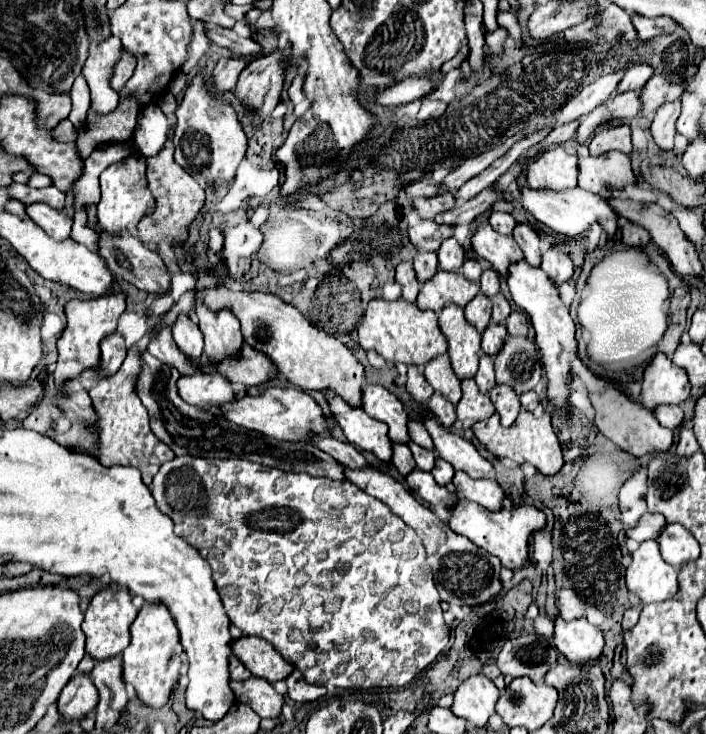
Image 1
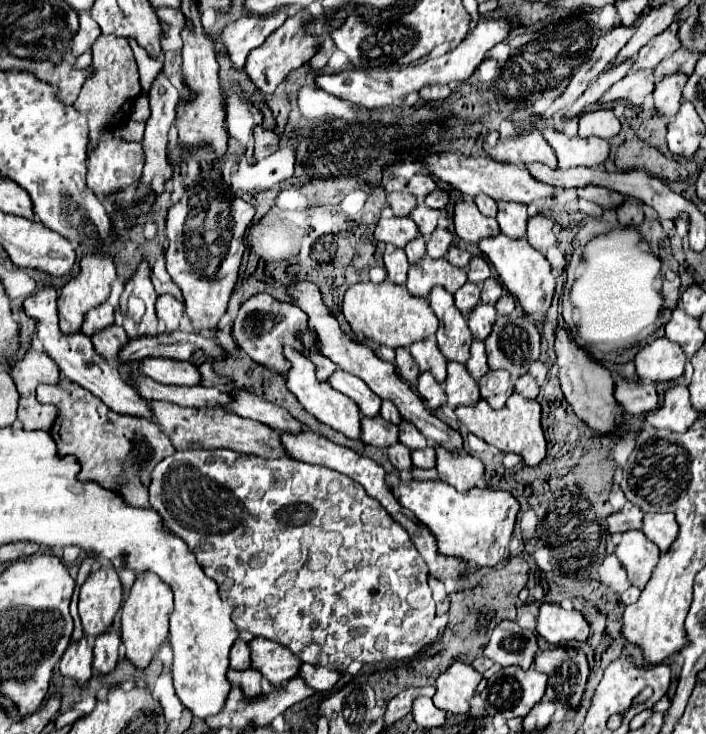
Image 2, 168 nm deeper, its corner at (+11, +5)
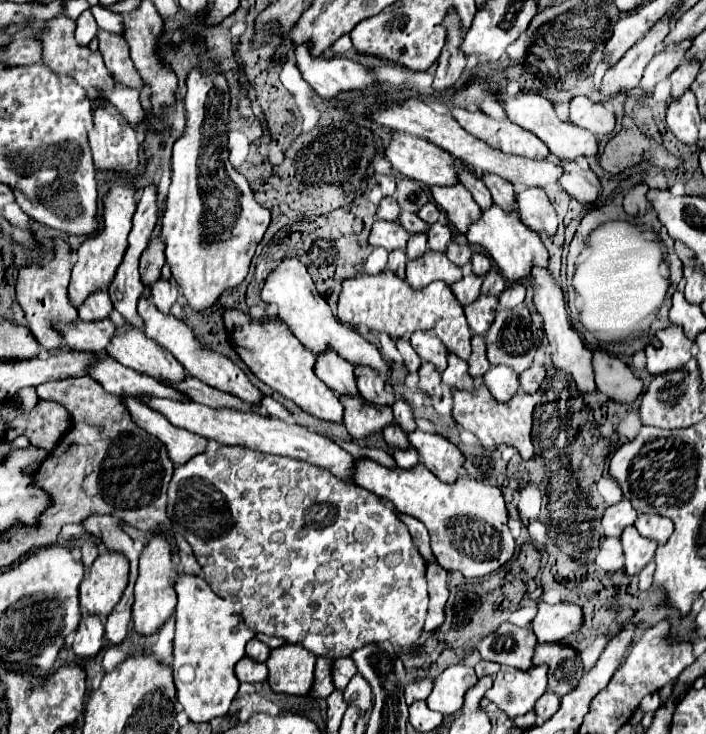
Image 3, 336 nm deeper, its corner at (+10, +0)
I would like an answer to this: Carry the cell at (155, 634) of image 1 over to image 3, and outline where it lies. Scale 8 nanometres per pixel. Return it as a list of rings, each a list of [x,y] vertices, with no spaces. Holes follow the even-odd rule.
[[[155,533],[139,559],[139,577],[135,583],[135,603],[133,603],[135,633],[143,637],[155,635],[169,621],[177,605],[177,595],[173,593],[173,573],[175,569],[171,567],[171,543],[161,533]]]

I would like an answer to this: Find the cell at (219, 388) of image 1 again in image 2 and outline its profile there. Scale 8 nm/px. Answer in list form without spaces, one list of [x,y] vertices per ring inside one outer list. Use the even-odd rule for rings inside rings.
[[[144,358],[140,360],[140,372],[160,384],[178,384],[178,386],[200,384],[198,368],[194,364],[188,364],[186,360]]]

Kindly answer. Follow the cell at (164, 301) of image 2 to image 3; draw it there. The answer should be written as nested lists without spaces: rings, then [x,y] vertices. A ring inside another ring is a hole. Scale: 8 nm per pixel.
[[[157,281],[153,283],[151,287],[151,297],[153,297],[153,303],[155,307],[161,311],[161,313],[169,313],[171,305],[177,301],[179,297],[179,289],[173,281]]]

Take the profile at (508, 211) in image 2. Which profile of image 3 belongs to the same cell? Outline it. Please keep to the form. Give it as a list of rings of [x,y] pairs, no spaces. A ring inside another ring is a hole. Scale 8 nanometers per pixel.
[[[485,173],[485,181],[483,183],[491,191],[495,205],[505,209],[507,213],[515,209],[515,203],[517,203],[515,201],[515,191],[513,191],[513,185],[509,181],[505,181],[505,179],[501,179],[501,177],[493,175],[493,173]]]

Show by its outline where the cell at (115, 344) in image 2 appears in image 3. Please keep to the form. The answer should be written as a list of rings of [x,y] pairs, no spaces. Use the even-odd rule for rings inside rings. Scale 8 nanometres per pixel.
[[[77,319],[73,325],[57,325],[57,329],[63,331],[69,349],[93,351],[93,353],[97,351],[97,347],[107,347],[115,333],[115,325],[111,319],[91,323]]]

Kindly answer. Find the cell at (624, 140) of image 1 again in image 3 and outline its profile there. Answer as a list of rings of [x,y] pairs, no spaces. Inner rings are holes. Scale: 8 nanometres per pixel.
[[[583,95],[573,97],[571,101],[571,121],[597,137],[609,135],[615,129],[615,115],[601,103],[593,103]]]

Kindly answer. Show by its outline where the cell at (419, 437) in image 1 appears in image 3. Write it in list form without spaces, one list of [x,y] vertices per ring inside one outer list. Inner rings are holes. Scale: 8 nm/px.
[[[355,369],[357,373],[357,387],[359,393],[365,401],[373,405],[393,405],[395,403],[395,393],[385,391],[385,379],[377,377],[377,373],[369,373],[369,369]]]

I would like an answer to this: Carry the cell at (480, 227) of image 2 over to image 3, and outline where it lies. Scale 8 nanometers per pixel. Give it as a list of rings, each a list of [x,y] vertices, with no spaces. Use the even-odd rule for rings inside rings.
[[[455,185],[453,189],[441,189],[441,187],[431,187],[433,199],[435,203],[445,209],[447,219],[451,221],[451,225],[465,235],[469,225],[473,225],[475,221],[481,219],[481,209],[479,205],[473,201],[471,193],[463,187],[463,185]]]

